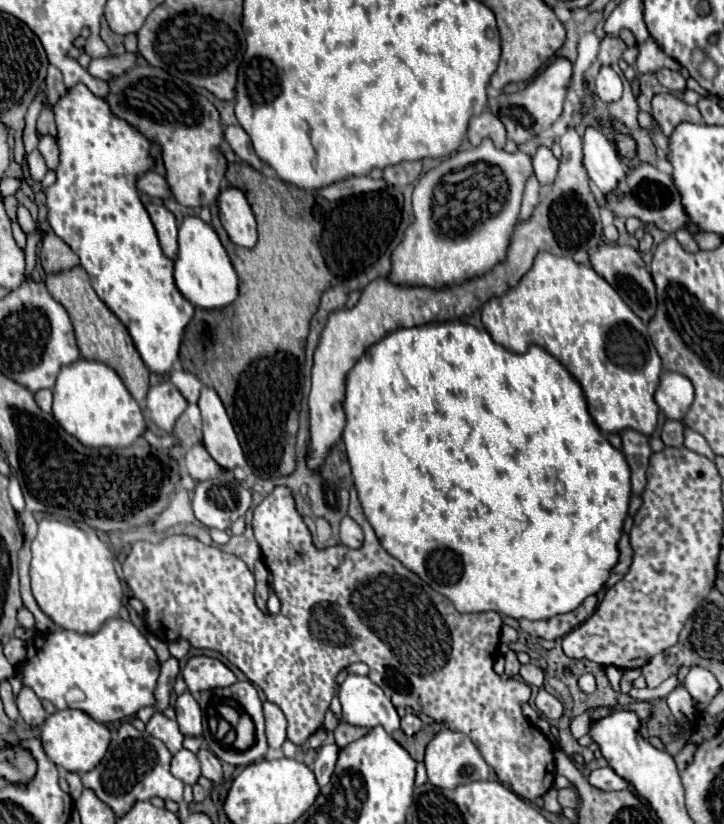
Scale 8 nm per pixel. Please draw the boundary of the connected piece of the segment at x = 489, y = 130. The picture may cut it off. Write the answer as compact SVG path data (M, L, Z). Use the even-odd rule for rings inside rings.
M485 110L479 116L473 116L469 122L467 134L469 134L469 140L473 146L481 144L483 138L491 138L497 148L503 148L507 142L507 130L505 130L503 122L491 110Z

